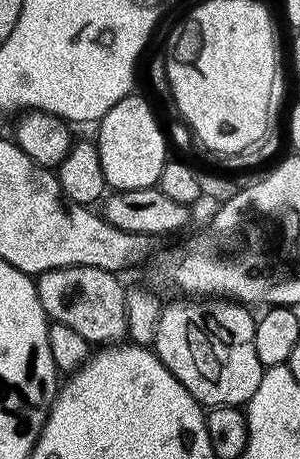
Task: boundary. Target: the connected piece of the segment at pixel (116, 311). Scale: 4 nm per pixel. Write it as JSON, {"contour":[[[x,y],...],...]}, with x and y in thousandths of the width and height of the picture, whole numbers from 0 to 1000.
{"contour":[[[203,582],[127,597],[117,623],[137,669],[173,702],[200,699],[260,721],[307,754],[353,756],[407,745],[423,728],[417,621],[380,595],[337,582]]]}

